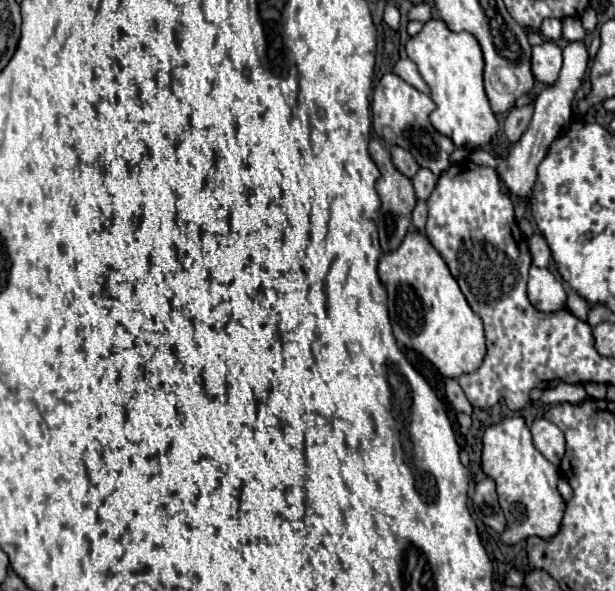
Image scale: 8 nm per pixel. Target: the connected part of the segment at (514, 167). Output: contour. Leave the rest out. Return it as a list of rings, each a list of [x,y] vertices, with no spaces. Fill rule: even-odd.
[[[583,40],[569,42],[563,48],[563,68],[559,72],[559,80],[555,84],[547,86],[537,96],[531,124],[523,132],[523,136],[515,144],[509,144],[509,148],[507,148],[507,152],[503,156],[495,156],[483,149],[474,150],[470,155],[470,159],[476,164],[495,168],[499,172],[499,180],[511,192],[511,196],[517,196],[519,200],[525,200],[529,204],[531,194],[533,194],[533,186],[535,186],[535,180],[537,180],[537,166],[541,164],[549,144],[557,136],[561,136],[569,126],[571,104],[573,104],[573,98],[575,98],[575,92],[581,86],[581,78],[583,78],[583,74],[587,70],[587,64],[589,64],[589,54],[587,54],[587,46],[583,44]]]

